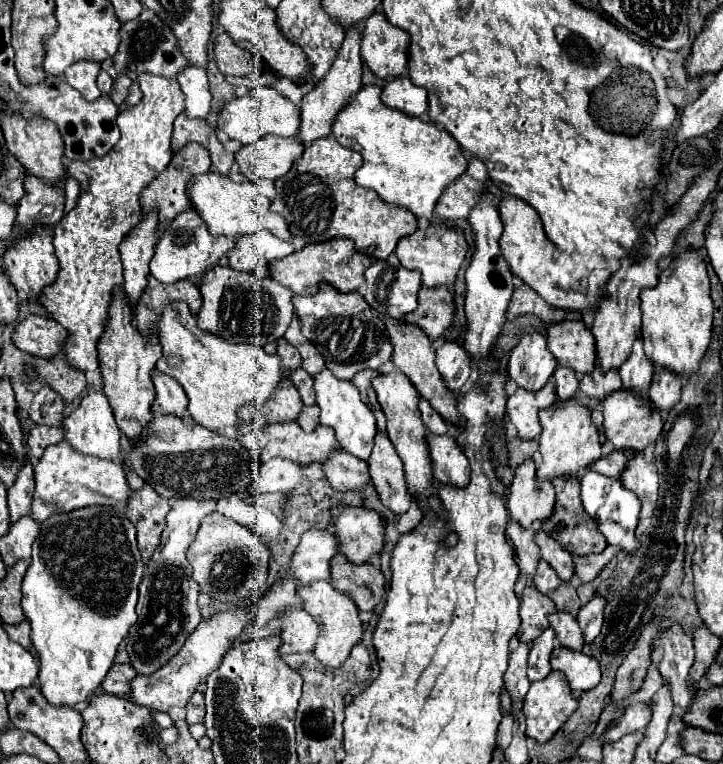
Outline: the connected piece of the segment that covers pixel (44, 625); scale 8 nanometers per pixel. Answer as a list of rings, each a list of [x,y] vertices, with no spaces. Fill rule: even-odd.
[[[86,506],[40,522],[40,536],[32,546],[32,562],[22,584],[22,610],[30,622],[32,642],[40,656],[40,688],[50,704],[74,706],[102,684],[114,664],[118,644],[132,624],[136,624],[134,608],[142,570],[144,564],[136,546],[136,530],[124,510]]]

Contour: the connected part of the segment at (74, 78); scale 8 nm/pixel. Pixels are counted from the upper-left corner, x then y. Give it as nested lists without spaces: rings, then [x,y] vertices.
[[[84,60],[80,64],[72,64],[72,68],[68,68],[68,72],[64,72],[64,78],[66,78],[68,86],[76,88],[86,100],[96,102],[100,98],[100,90],[96,86],[98,72],[100,72],[100,64]]]

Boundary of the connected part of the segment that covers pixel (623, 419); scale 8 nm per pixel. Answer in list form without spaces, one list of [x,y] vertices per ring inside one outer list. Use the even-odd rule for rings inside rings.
[[[620,390],[602,402],[602,412],[604,412],[604,434],[618,452],[626,452],[626,450],[642,452],[646,446],[654,444],[662,434],[662,426],[664,426],[662,418],[658,412],[652,412],[652,408],[648,408],[648,398],[638,398],[632,396],[630,392]]]

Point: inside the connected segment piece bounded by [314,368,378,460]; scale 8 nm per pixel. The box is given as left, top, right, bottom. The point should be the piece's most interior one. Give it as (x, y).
(341, 408)

